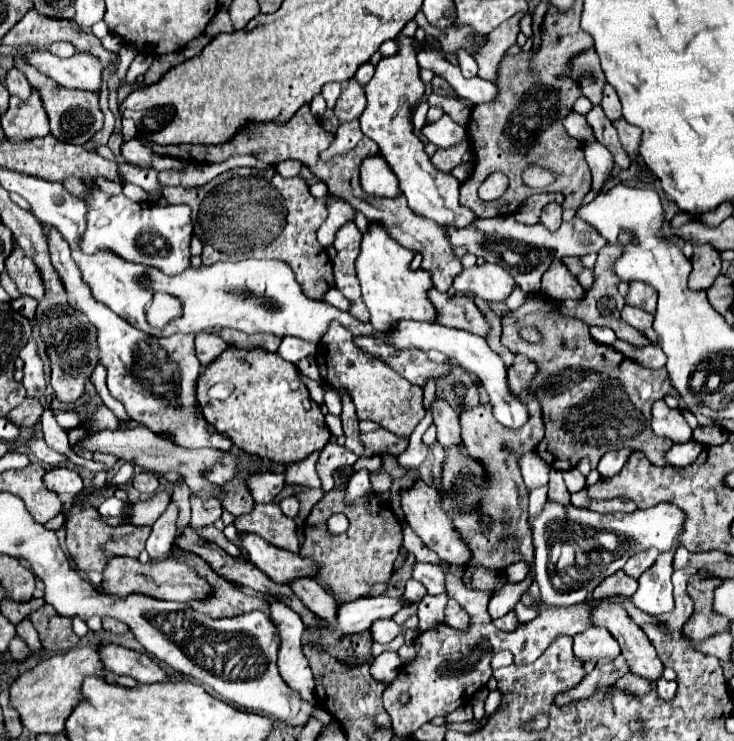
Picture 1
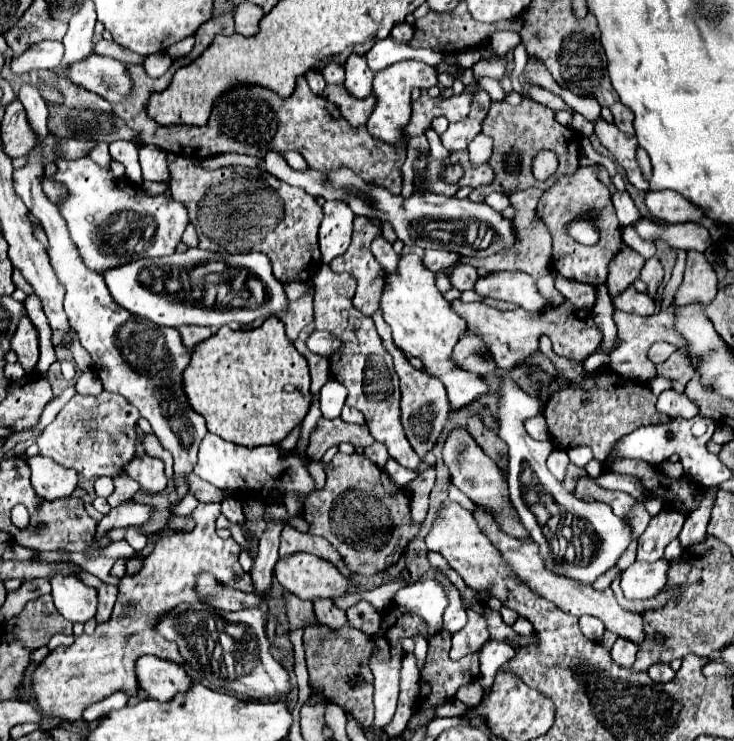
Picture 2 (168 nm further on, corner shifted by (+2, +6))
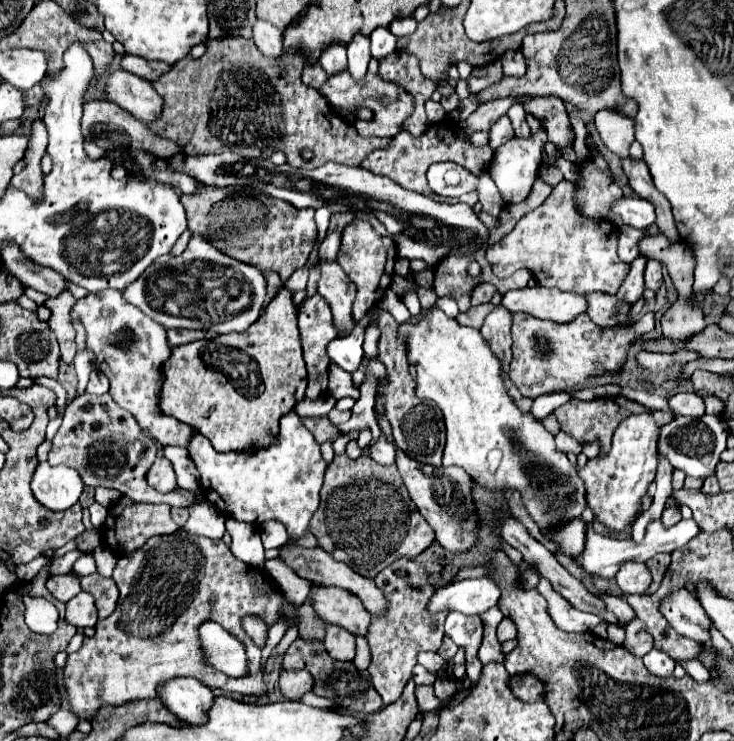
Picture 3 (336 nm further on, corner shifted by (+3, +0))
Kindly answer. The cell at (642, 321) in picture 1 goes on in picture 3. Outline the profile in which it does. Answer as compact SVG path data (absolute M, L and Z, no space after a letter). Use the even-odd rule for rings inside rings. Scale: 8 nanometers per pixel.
M640 255L630 263L630 271L618 291L618 299L626 299L628 303L636 303L638 297L644 293L644 267L646 267L648 257Z

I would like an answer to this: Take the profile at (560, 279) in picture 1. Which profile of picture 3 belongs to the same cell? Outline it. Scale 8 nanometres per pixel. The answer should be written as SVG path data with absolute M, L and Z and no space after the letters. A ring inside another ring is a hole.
M588 295L588 315L600 327L616 327L616 325L632 325L634 321L628 317L630 303L610 295Z

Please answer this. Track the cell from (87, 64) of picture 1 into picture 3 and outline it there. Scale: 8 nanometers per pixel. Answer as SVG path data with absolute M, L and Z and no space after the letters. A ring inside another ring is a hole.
M110 73L106 79L106 93L110 101L118 103L122 109L130 111L136 119L142 119L144 123L152 123L162 115L162 97L156 93L150 81L134 73Z

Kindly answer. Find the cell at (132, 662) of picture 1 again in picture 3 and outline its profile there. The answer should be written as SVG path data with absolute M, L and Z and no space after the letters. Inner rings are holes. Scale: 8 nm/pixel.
M172 679L170 683L162 685L158 699L162 699L184 723L204 725L216 695L210 687L198 683L198 679Z

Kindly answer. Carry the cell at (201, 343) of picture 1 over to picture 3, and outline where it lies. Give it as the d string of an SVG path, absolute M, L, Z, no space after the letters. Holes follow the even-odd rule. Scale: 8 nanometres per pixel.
M168 329L168 343L170 343L170 347L184 345L184 343L190 343L190 341L196 341L196 339L202 339L202 337L204 337L204 331L192 331L192 329Z

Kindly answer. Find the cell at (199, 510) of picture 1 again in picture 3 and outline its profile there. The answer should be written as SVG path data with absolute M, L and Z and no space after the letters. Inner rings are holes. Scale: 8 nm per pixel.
M180 531L172 533L172 535L164 535L164 537L152 537L132 555L120 557L112 577L120 589L120 599L118 599L116 611L108 619L98 621L96 635L86 637L82 649L72 653L64 667L64 681L66 681L70 709L80 719L92 719L102 703L122 705L130 699L156 697L158 685L162 685L174 677L194 677L212 689L234 691L240 695L256 695L256 697L266 695L268 687L260 675L260 649L256 647L256 643L248 637L248 633L242 627L242 619L248 615L260 617L268 627L272 627L282 617L286 617L288 627L290 627L294 623L294 613L296 613L300 639L324 641L324 621L316 615L316 611L312 607L312 599L308 597L300 607L294 607L278 591L278 587L272 579L268 579L268 577L262 579L262 575L254 567L246 565L244 561L238 561L232 555L230 547L224 545L224 541L212 541L208 537L196 537L196 535L180 533ZM204 621L216 621L246 647L248 675L234 679L234 677L228 677L222 671L216 671L214 667L210 667L210 663L202 651L202 643L200 643L200 635L198 635L198 627Z

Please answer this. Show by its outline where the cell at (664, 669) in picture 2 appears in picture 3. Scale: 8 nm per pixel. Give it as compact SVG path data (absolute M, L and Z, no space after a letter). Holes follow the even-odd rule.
M652 649L642 659L644 659L646 669L658 677L670 677L674 671L674 665L676 665L676 661L670 659L670 655L666 651L660 651L660 649Z

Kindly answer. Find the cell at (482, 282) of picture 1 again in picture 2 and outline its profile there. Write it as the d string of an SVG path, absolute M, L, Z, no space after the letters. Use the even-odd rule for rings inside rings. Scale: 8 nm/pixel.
M497 271L479 277L475 291L483 297L511 301L527 311L539 311L545 307L545 299L537 293L535 279L523 271Z

